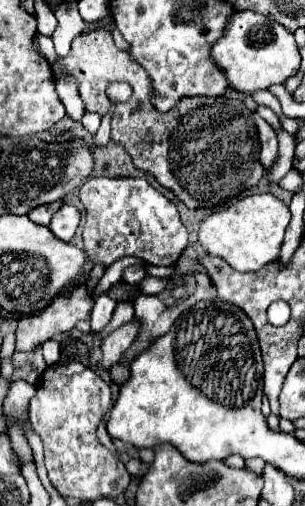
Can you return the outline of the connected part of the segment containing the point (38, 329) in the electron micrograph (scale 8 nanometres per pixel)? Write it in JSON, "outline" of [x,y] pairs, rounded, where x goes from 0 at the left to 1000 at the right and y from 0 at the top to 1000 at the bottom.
{"outline":[[[256,565],[230,585],[184,585],[131,621],[59,632],[52,692],[98,696],[138,672],[236,652],[249,636],[289,628],[295,609],[295,585],[282,585],[275,565]]]}

